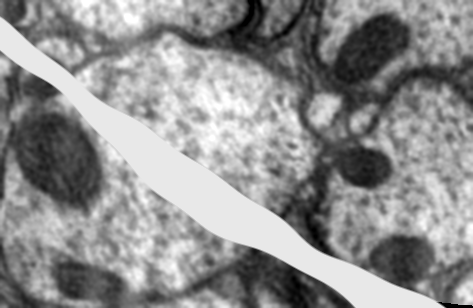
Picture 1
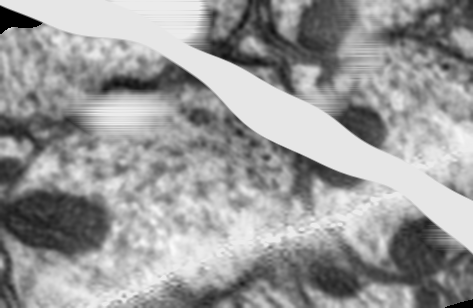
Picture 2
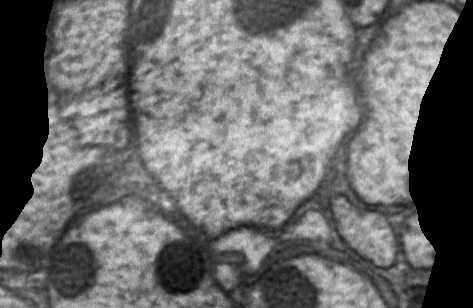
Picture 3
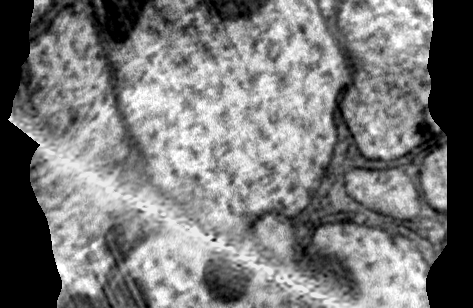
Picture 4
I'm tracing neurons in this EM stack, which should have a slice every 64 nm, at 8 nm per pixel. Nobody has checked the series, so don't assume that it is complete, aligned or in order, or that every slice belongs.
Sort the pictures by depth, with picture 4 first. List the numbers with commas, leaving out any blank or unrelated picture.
4, 1, 2, 3

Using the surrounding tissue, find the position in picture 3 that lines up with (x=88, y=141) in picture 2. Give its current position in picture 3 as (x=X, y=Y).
(x=335, y=67)

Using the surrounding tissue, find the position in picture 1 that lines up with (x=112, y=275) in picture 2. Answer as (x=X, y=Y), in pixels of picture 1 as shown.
(x=91, y=241)

